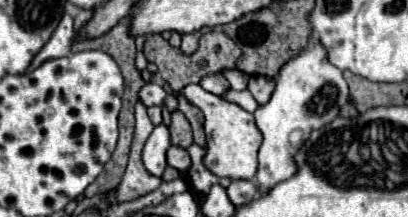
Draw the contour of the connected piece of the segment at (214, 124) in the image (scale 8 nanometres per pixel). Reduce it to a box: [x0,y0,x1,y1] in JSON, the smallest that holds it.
[182,85,262,181]

